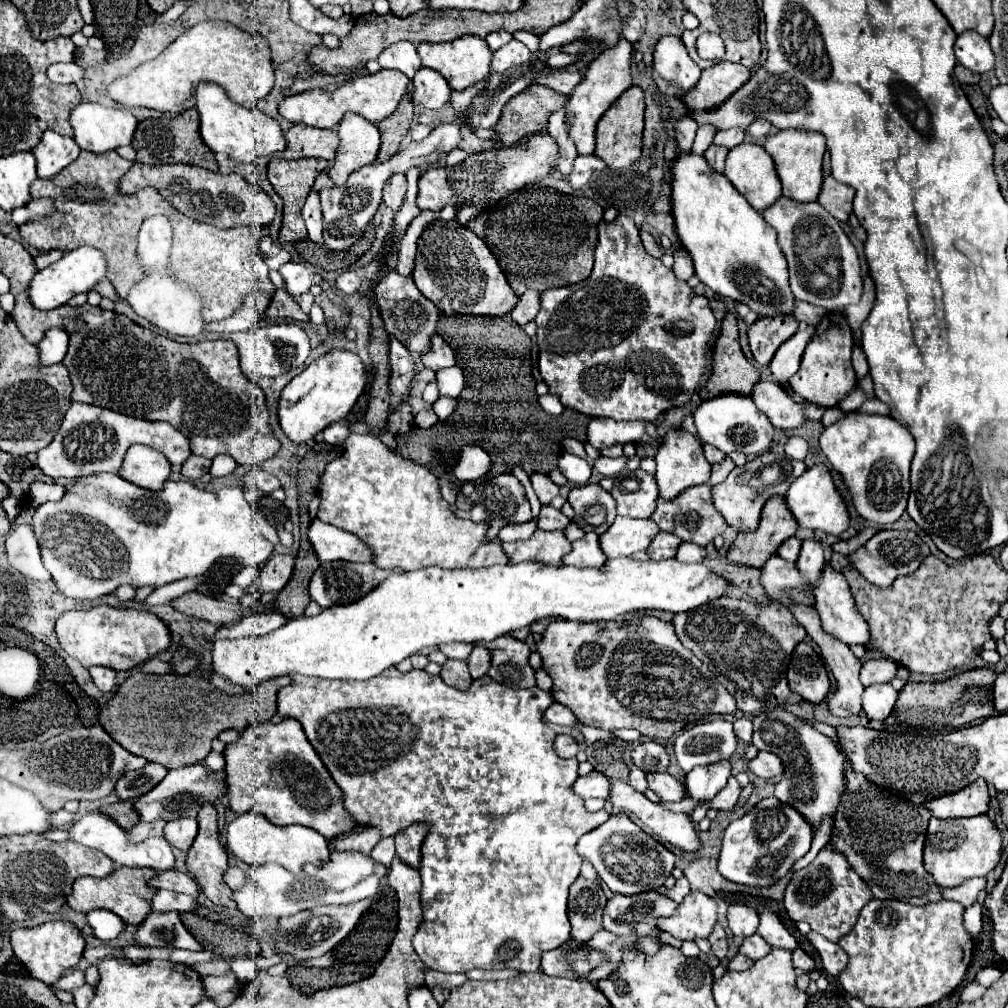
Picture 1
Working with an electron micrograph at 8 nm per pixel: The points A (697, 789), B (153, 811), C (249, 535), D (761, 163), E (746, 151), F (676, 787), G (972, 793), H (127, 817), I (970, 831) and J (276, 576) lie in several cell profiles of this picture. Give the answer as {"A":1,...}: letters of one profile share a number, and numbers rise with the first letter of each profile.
{"A":1,"B":2,"C":3,"D":4,"E":4,"F":5,"G":6,"H":7,"I":8,"J":9}

